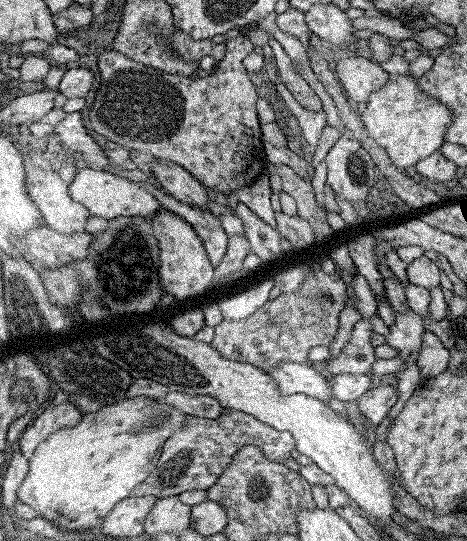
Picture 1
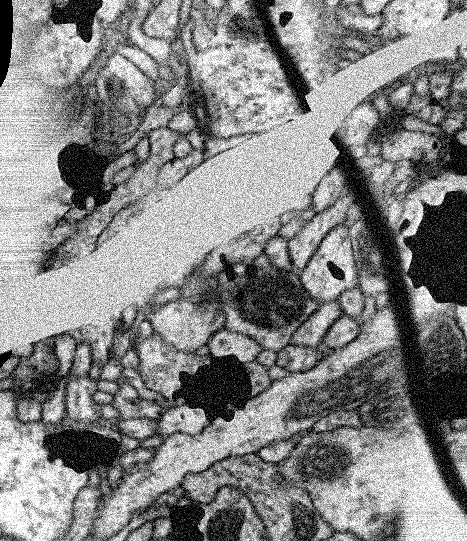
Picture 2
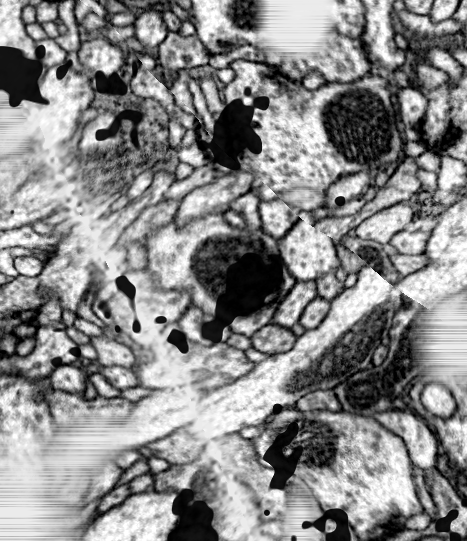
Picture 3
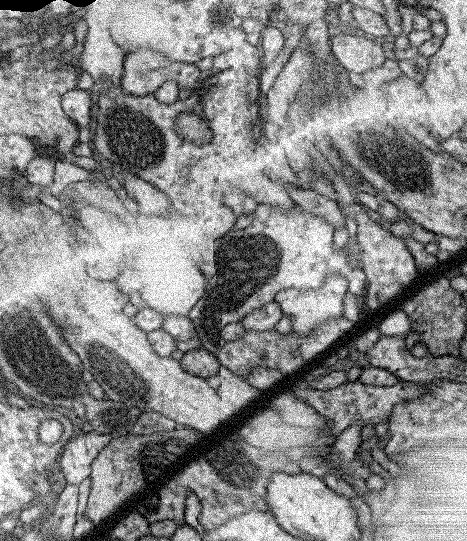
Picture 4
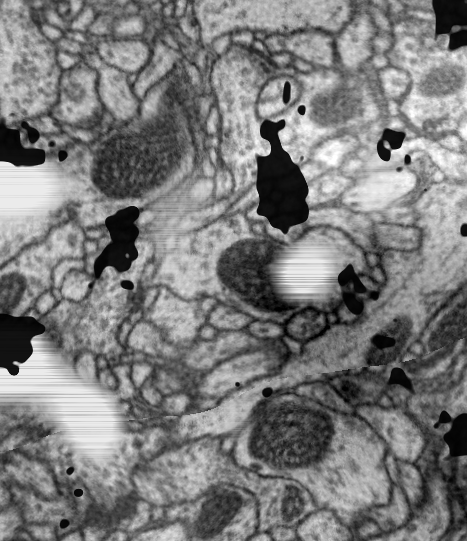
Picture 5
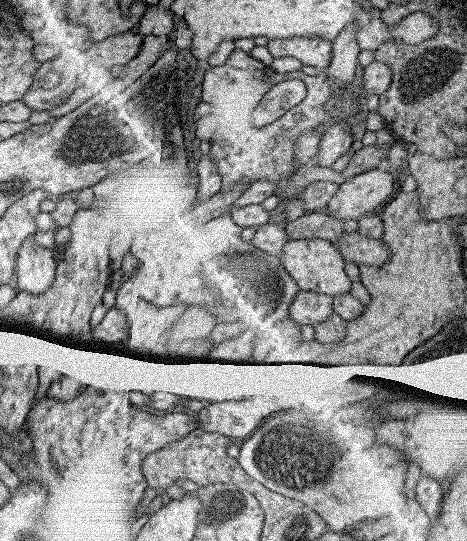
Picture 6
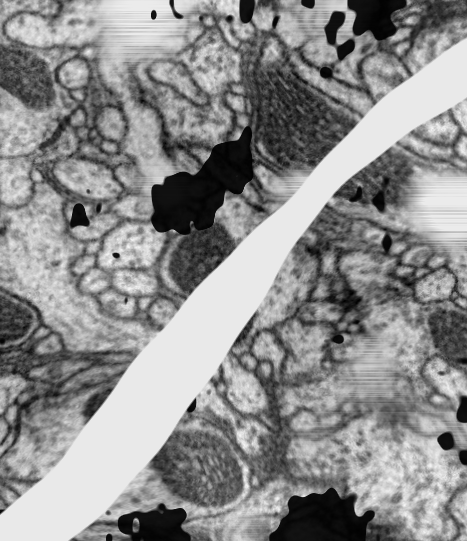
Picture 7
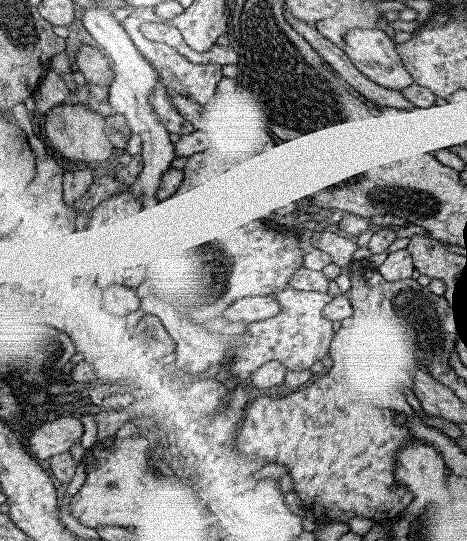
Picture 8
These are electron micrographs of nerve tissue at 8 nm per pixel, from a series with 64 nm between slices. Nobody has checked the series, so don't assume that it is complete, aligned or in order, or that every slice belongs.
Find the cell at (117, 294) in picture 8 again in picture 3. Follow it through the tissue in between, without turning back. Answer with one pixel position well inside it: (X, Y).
(289, 313)

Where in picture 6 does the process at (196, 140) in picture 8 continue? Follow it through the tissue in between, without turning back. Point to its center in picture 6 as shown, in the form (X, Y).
(254, 216)

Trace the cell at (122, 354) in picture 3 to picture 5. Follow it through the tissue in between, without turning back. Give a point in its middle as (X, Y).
(148, 393)

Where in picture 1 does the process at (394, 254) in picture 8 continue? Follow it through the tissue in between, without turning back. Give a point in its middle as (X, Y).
(425, 274)

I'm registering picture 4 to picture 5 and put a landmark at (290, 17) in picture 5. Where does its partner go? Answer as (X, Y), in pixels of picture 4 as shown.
(170, 43)

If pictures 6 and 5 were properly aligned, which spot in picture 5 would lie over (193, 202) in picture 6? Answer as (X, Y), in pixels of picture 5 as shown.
(213, 193)

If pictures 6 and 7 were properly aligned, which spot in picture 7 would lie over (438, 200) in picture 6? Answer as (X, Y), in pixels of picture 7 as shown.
(5, 186)

